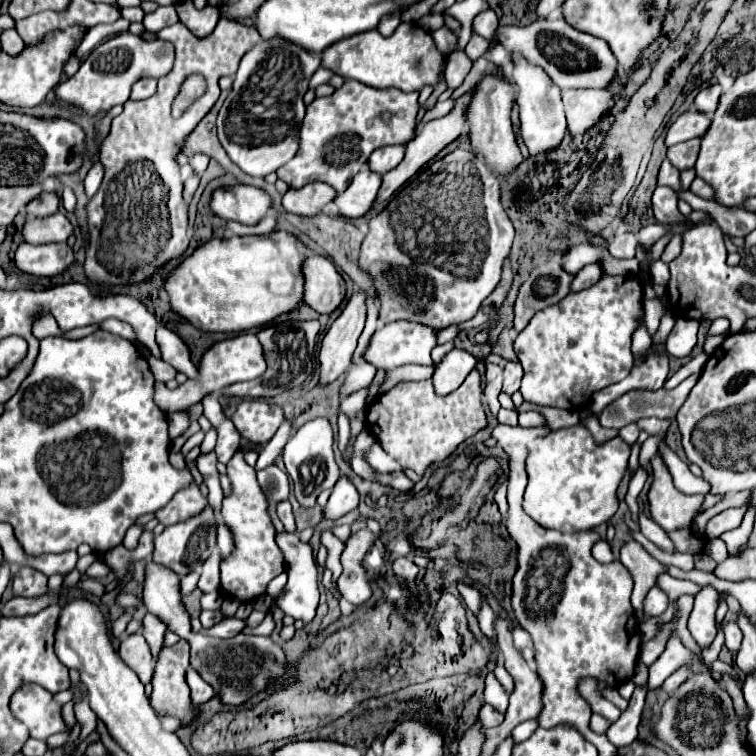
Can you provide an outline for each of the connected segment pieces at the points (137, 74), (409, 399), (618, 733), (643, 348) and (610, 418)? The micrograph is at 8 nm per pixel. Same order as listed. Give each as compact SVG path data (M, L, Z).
M129 31L119 33L97 45L89 53L89 57L81 63L79 71L55 87L55 99L61 103L75 105L93 117L97 113L111 109L113 105L125 103L131 95L133 83L137 83L139 79L165 77L173 69L173 59L175 59L175 51L169 41L163 39L145 41L143 37L137 37Z
M471 371L467 381L445 397L433 393L431 381L401 381L367 407L367 429L405 469L423 475L431 463L445 461L463 441L485 429L487 419L481 405L481 393L481 377L477 371Z
M647 687L635 689L627 711L623 711L621 717L607 729L605 735L615 747L631 745L637 739L637 727L639 727L643 705L645 705L645 695L647 695Z
M641 325L641 329L633 333L633 347L631 347L633 357L637 359L637 363L645 357L645 353L647 353L649 345L651 345L651 337L649 337L649 333L647 333L645 325Z
M699 373L689 375L683 383L675 389L659 389L659 391L629 391L621 395L617 401L607 405L601 415L599 423L603 427L621 429L639 417L659 417L659 419L675 419L679 407L685 403L689 391L697 383Z

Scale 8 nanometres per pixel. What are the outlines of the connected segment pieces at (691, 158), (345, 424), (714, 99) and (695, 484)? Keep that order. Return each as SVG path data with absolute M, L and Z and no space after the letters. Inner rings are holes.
M703 135L691 139L691 141L669 147L667 149L667 159L681 171L695 167L695 154L699 153L701 139L703 139Z
M339 415L339 419L337 419L337 447L341 451L345 451L347 443L349 443L349 417Z
M709 85L705 89L699 91L699 95L695 97L695 109L705 113L705 115L713 115L713 111L717 109L721 97L721 87L719 85Z
M665 437L661 439L657 453L661 455L663 463L667 465L669 473L671 473L671 477L673 477L673 483L675 483L675 487L677 487L679 491L683 491L683 493L687 493L687 495L691 495L691 493L707 495L707 493L709 493L709 485L707 485L701 477L695 477L695 475L689 471L687 463L683 463L683 461L669 449L669 445L665 443Z

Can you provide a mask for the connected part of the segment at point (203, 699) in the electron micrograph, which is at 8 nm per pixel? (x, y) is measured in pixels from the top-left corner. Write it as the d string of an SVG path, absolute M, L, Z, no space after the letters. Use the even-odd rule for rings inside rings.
M191 667L187 669L185 681L187 681L189 689L191 689L191 701L193 701L193 705L207 703L207 701L215 695L215 691L211 689L211 685L207 685L207 683L199 677L199 673L195 673L195 669L191 669Z

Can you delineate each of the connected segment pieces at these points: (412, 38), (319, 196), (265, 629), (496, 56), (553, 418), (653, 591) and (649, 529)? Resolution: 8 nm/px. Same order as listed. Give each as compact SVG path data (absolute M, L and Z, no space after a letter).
M401 23L389 37L371 29L371 33L359 33L331 45L331 49L325 49L321 55L321 67L341 75L343 79L355 79L377 89L397 87L401 91L421 91L423 85L437 83L443 57L427 31L413 23Z
M309 183L301 189L289 189L283 195L283 207L295 215L315 215L335 197L335 189L327 183Z
M271 609L267 613L264 621L256 628L245 627L242 633L251 634L251 635L262 635L270 636L275 628L275 622L273 620L273 615L271 615Z
M497 45L493 51L487 51L485 57L497 65L503 67L505 73L511 73L513 71L513 57L503 49L503 45Z
M523 401L517 409L518 412L538 411L547 420L549 427L551 427L551 431L572 427L580 423L578 411L567 411L559 408L538 406L527 401Z
M655 585L647 591L645 595L645 601L643 601L643 609L649 617L657 617L661 615L665 609L667 609L667 595Z
M638 497L639 504L639 527L641 533L647 537L647 539L651 539L655 545L659 545L661 549L665 549L665 551L673 551L673 543L667 543L667 535L665 535L665 531L651 519L651 517L647 517L645 513L642 512L643 502Z

